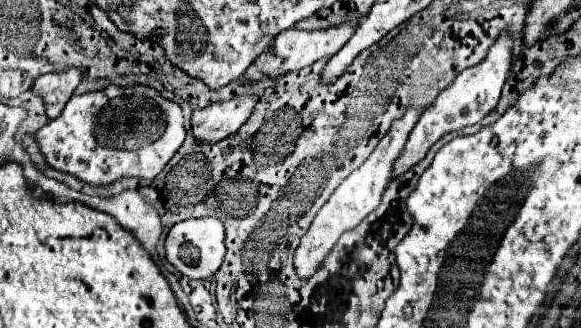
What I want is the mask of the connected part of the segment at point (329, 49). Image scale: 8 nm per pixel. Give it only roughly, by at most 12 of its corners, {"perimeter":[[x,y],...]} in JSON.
{"perimeter":[[341,21],[327,29],[287,29],[247,69],[279,77],[333,57],[357,31]]}

